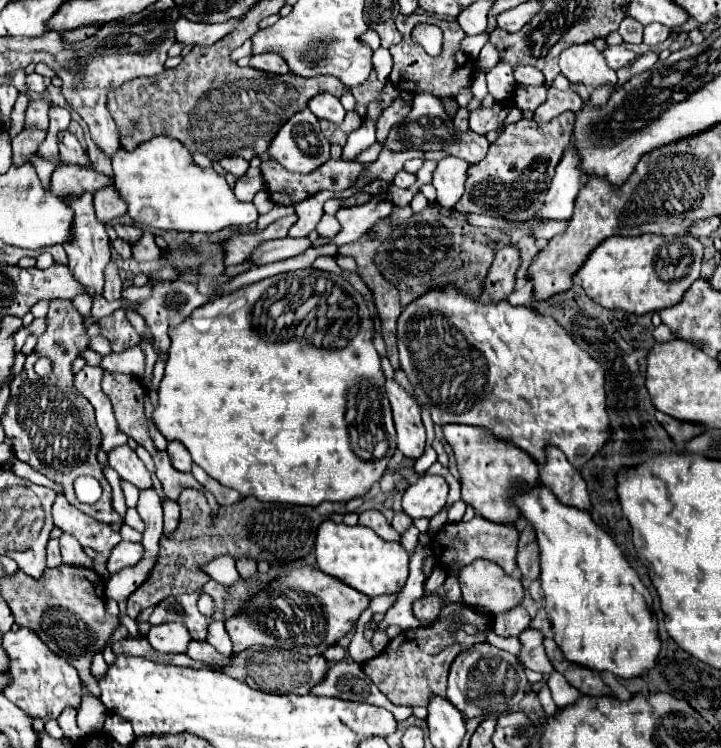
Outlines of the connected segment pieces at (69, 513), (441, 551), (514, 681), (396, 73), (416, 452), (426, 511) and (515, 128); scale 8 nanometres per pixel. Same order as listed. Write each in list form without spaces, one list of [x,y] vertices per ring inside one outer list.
[[[56,495],[56,501],[52,507],[52,516],[54,525],[58,525],[62,531],[74,535],[80,545],[84,547],[92,547],[100,553],[100,557],[96,559],[98,569],[104,567],[110,551],[114,545],[120,543],[120,533],[112,531],[110,525],[96,521],[88,515],[84,515],[82,511],[78,511],[76,507],[66,501],[64,495]]]
[[[476,515],[472,521],[464,523],[446,523],[434,537],[434,553],[436,559],[440,561],[440,565],[448,571],[452,565],[456,565],[456,573],[448,575],[444,581],[444,591],[446,591],[446,599],[448,601],[462,601],[462,593],[460,593],[460,581],[458,581],[458,573],[462,571],[464,565],[472,563],[474,559],[488,559],[496,565],[500,565],[508,575],[514,573],[516,569],[516,539],[518,539],[518,529],[512,523],[494,523],[488,521],[480,515]]]
[[[476,643],[474,647],[470,647],[468,651],[460,653],[454,659],[448,675],[446,699],[458,711],[462,711],[462,715],[470,719],[470,717],[484,715],[488,707],[518,705],[526,693],[526,685],[528,685],[528,679],[514,655],[492,647],[490,643]]]
[[[412,13],[412,15],[398,15],[396,17],[396,27],[402,33],[404,39],[398,45],[390,47],[392,59],[394,59],[394,67],[392,67],[392,73],[390,73],[388,81],[402,93],[412,93],[412,95],[430,93],[440,103],[452,101],[452,99],[456,99],[456,95],[462,89],[468,89],[472,85],[474,73],[476,73],[474,59],[470,59],[470,55],[464,53],[462,47],[460,47],[460,43],[466,37],[466,33],[460,29],[460,25],[456,21],[446,21],[444,19],[444,49],[442,49],[442,53],[438,57],[432,57],[432,55],[426,55],[410,37],[412,27],[416,23],[420,23],[420,21],[428,21],[426,15]]]
[[[386,379],[386,395],[390,399],[398,431],[398,449],[406,457],[418,459],[426,447],[426,429],[420,417],[422,407],[396,379]]]
[[[424,475],[416,483],[412,483],[402,497],[402,509],[412,519],[418,517],[434,517],[444,505],[448,497],[448,483],[442,475]]]
[[[564,111],[548,123],[520,119],[518,123],[508,125],[490,145],[486,159],[482,159],[476,165],[470,165],[466,191],[456,203],[456,209],[516,221],[532,219],[544,205],[544,197],[550,187],[554,167],[558,165],[564,153],[564,145],[568,145],[572,137],[574,121],[576,113]]]

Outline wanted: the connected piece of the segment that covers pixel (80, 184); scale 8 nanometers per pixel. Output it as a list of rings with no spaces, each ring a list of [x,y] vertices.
[[[64,165],[52,173],[50,187],[56,197],[68,197],[68,195],[76,197],[84,191],[94,193],[100,187],[106,187],[110,183],[112,183],[110,177],[100,175],[94,169],[86,169],[86,167],[78,167],[78,165]]]

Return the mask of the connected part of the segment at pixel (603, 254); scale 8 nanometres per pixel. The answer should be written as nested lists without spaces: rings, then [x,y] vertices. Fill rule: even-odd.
[[[612,235],[588,255],[574,277],[584,287],[586,295],[602,307],[644,315],[676,305],[694,279],[700,277],[700,263],[702,243],[692,235],[686,239],[662,235]]]

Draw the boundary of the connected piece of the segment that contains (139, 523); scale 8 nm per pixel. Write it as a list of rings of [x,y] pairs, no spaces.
[[[128,507],[126,517],[124,517],[124,523],[126,523],[126,525],[130,525],[130,527],[134,527],[134,529],[136,529],[136,531],[140,531],[140,533],[146,529],[146,525],[144,525],[142,517],[138,515],[138,511],[136,511],[134,507]]]

